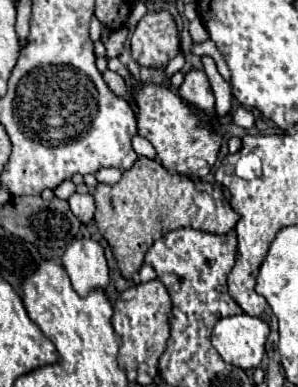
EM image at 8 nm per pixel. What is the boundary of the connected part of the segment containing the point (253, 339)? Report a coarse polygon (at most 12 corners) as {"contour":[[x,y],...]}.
{"contour":[[247,313],[223,317],[213,347],[241,369],[265,355],[269,325]]}

